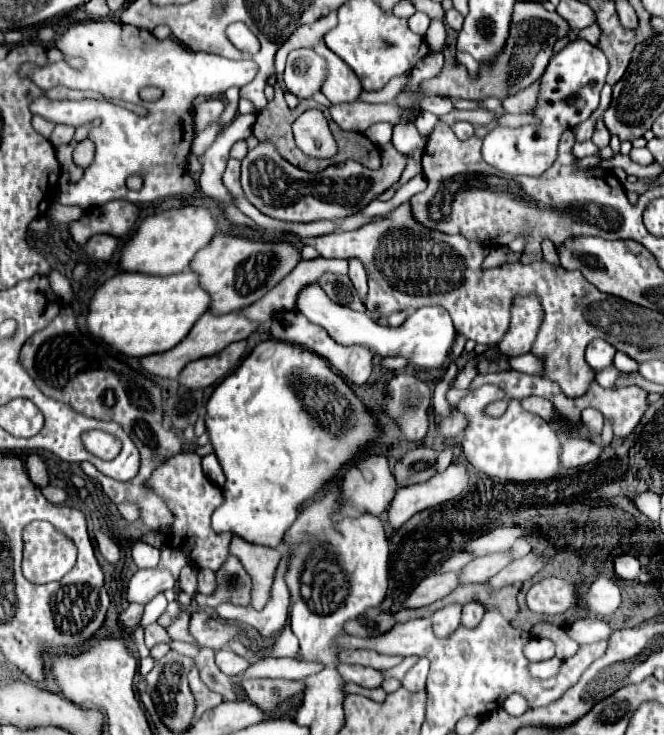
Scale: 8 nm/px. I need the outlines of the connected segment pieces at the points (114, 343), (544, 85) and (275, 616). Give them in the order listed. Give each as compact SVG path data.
M191 270L165 278L119 272L91 296L87 330L117 352L143 358L177 346L207 308L209 294L197 284L197 274Z
M571 40L565 48L551 56L545 74L541 76L541 88L537 96L535 118L539 124L527 124L521 128L495 126L483 138L483 160L507 174L527 174L539 176L543 174L557 158L559 138L565 130L577 126L587 120L599 102L599 92L605 86L605 74L609 70L609 62L605 54L589 44L587 40Z
M283 556L281 564L277 568L277 578L274 578L271 602L263 610L257 612L250 605L233 606L231 602L225 602L218 606L217 614L221 614L221 618L225 618L225 620L237 620L241 624L253 626L265 638L279 632L285 626L287 616L289 616L289 588L283 580L285 564L287 564L287 558Z

